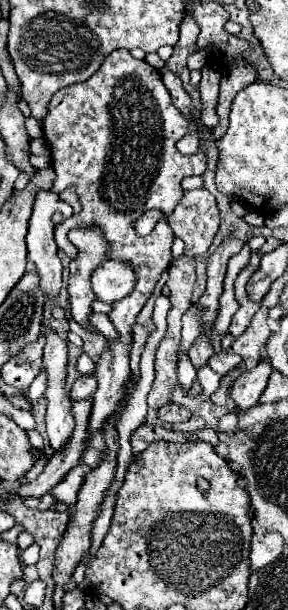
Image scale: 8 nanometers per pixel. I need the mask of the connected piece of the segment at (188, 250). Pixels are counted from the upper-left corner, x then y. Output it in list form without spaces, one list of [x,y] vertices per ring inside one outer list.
[[[206,188],[184,192],[174,212],[166,218],[174,236],[184,240],[184,256],[196,260],[204,256],[220,226],[220,210],[216,198]]]

